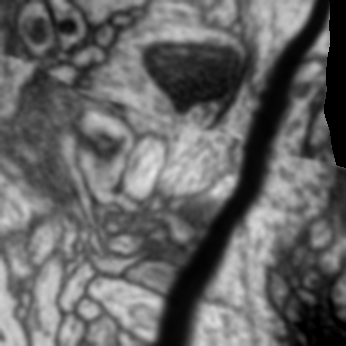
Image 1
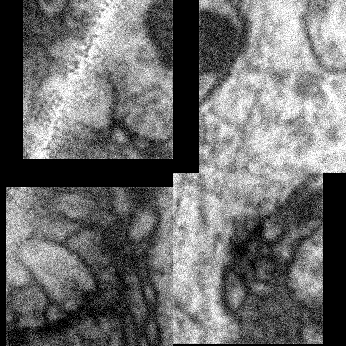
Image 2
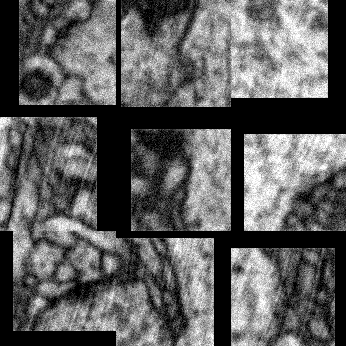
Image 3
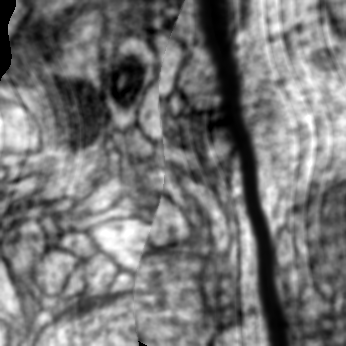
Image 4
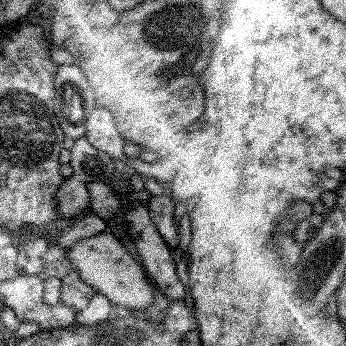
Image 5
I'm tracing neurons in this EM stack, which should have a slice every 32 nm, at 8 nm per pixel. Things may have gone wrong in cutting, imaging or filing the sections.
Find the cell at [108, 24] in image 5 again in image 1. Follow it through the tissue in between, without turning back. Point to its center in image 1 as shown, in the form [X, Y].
[87, 56]

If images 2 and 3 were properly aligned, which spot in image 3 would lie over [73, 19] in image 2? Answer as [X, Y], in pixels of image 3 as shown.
[45, 7]

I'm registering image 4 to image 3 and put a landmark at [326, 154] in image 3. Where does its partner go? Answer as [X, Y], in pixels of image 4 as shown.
[336, 160]

